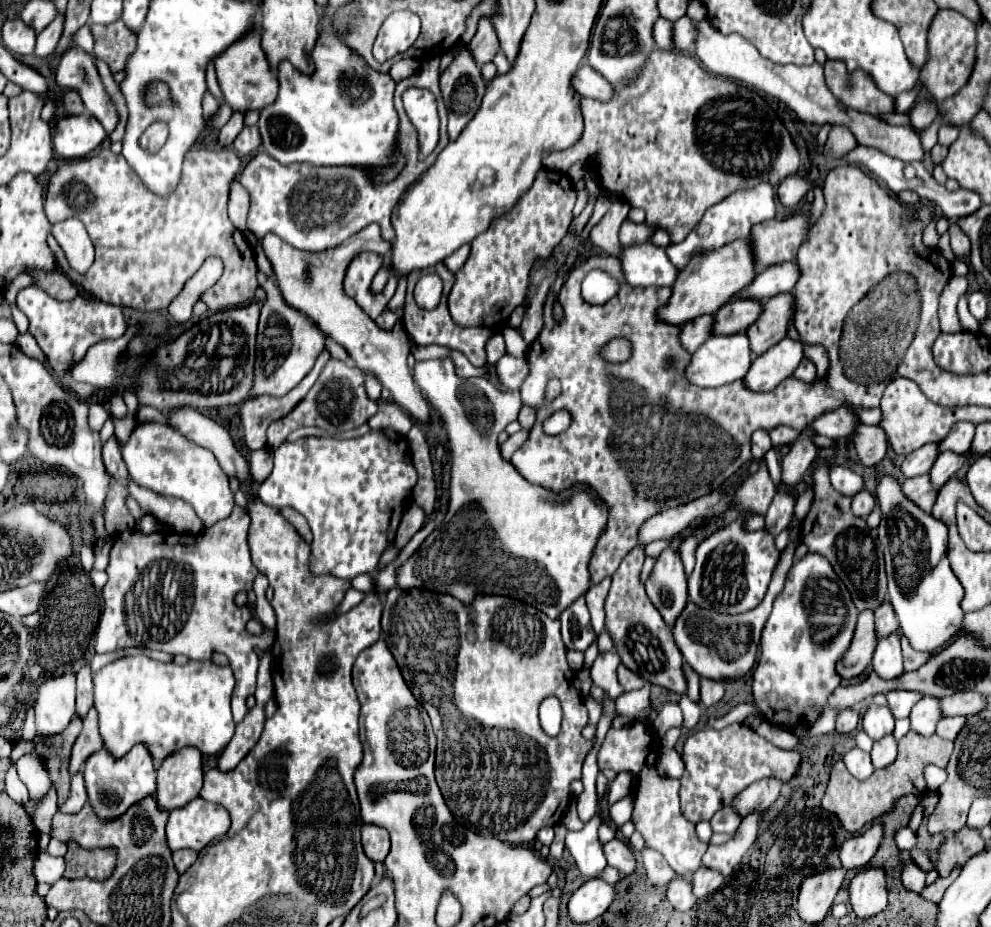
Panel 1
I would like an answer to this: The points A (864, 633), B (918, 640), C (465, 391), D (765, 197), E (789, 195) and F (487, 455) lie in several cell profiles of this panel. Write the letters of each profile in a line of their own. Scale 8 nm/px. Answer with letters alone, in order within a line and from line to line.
A
B
C F
D
E

